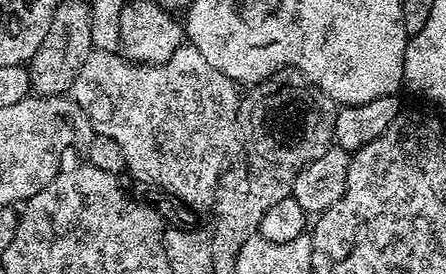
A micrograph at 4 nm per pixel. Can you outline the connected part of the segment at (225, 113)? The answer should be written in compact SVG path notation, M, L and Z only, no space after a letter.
M184 45L180 49L176 49L176 53L172 53L172 57L168 57L168 61L163 63L131 63L125 55L112 51L91 51L88 61L84 61L80 73L76 73L76 81L72 88L72 98L76 105L80 105L80 109L84 109L84 113L88 117L88 121L92 125L95 135L103 135L104 137L112 137L112 141L116 141L116 145L120 145L120 149L124 153L124 161L126 162L126 171L134 174L142 183L151 183L154 187L159 187L159 192L165 193L167 196L178 199L186 204L187 207L195 212L209 212L214 206L214 194L216 189L223 182L222 170L230 163L230 158L240 151L240 128L238 125L238 104L240 102L240 87L233 79L224 77L224 73L220 73L220 69L212 69L212 65L208 65L208 61L204 61L204 57L200 57L200 53L189 45Z

